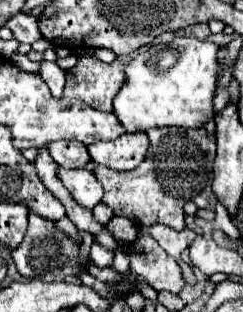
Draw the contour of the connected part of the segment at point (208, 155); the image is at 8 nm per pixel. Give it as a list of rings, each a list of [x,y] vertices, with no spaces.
[[[185,127],[149,129],[147,137],[149,137],[149,149],[139,167],[135,167],[131,171],[113,171],[107,167],[93,169],[95,177],[99,179],[99,183],[105,189],[103,205],[111,207],[115,215],[129,217],[137,227],[149,227],[149,225],[161,223],[161,225],[181,231],[181,229],[185,229],[183,205],[187,201],[195,201],[195,205],[203,207],[203,209],[215,209],[217,197],[213,195],[213,189],[211,189],[213,163],[215,163],[215,141],[209,137],[209,133],[203,127],[199,127],[199,129],[191,129],[191,127],[187,127],[187,129]]]

